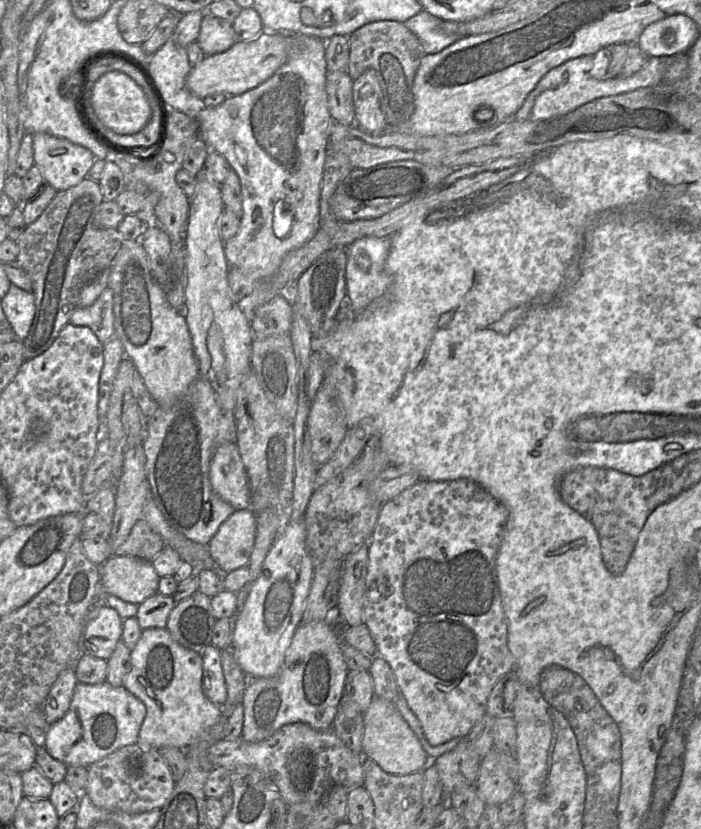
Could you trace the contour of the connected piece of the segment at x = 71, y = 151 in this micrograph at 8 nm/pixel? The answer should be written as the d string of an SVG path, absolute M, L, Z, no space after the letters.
M44 132L33 134L33 153L46 184L57 191L84 180L98 159L88 148Z

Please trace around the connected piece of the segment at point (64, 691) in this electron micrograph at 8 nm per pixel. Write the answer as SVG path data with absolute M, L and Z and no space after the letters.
M74 667L63 670L52 685L44 704L44 714L49 725L60 720L68 711L77 678Z

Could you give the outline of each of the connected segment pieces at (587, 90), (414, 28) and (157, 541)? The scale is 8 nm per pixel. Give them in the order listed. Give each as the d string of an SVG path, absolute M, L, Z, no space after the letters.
M581 56L568 60L550 70L542 77L527 96L522 107L514 116L515 121L546 120L567 114L593 100L615 96L635 89L663 84L663 75L668 57L649 57L645 65L628 78L614 77L597 80L590 75L593 67L593 56Z
M421 10L403 24L419 39L424 54L436 54L457 42L461 37L441 30L442 19Z
M141 518L135 523L127 539L112 551L112 555L133 556L151 562L164 547L162 537Z

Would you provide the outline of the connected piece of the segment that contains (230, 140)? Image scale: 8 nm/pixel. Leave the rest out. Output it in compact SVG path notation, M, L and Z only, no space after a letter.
M291 35L301 39L298 44L293 44L287 61L277 69L277 71L265 82L243 94L229 96L220 105L213 108L204 108L197 115L196 121L200 129L201 138L207 145L220 153L227 160L231 168L239 177L242 190L242 215L240 217L240 227L237 234L224 242L224 252L229 267L237 267L246 271L247 275L252 275L255 285L271 277L279 268L285 255L310 241L320 229L320 196L324 174L326 152L329 144L329 133L331 126L331 114L326 92L327 64L325 59L326 42L318 37L308 35Z

